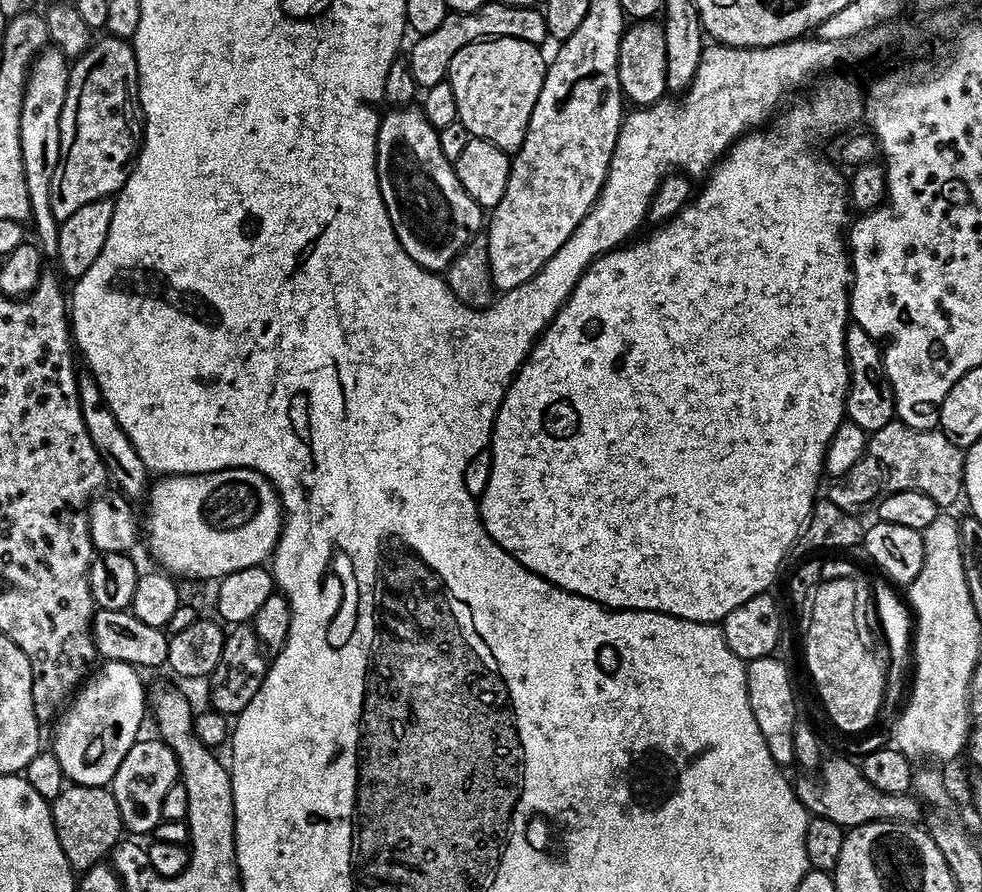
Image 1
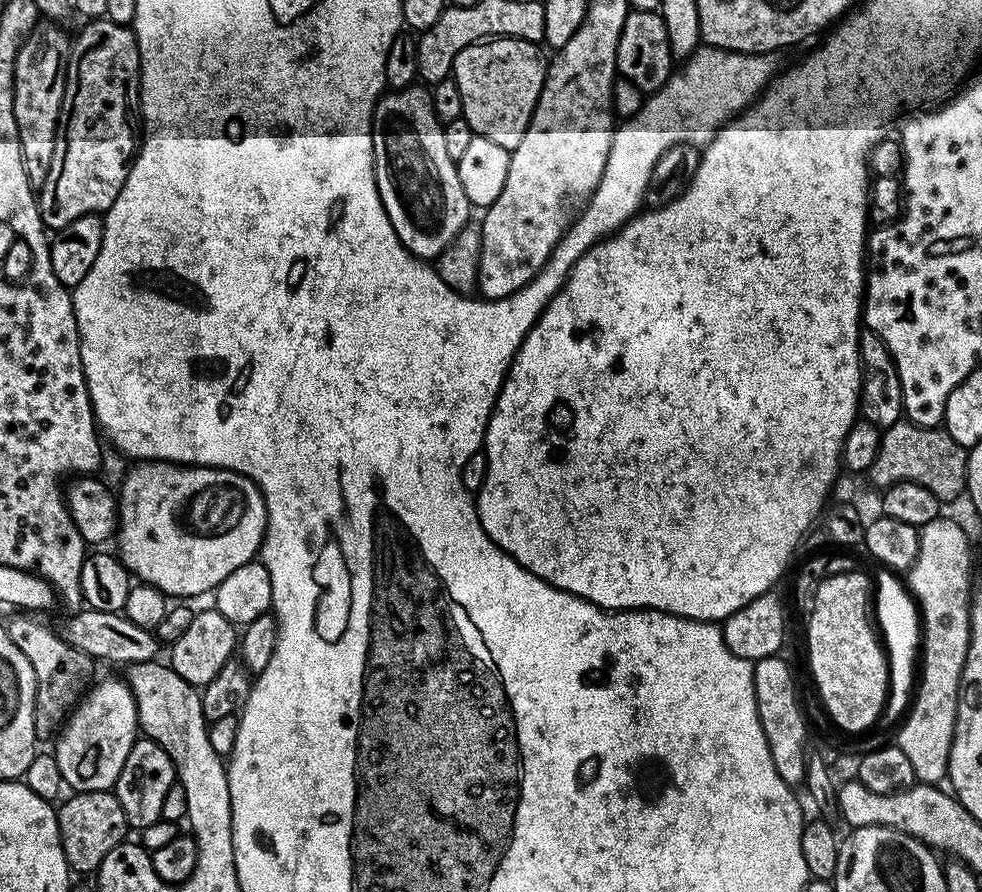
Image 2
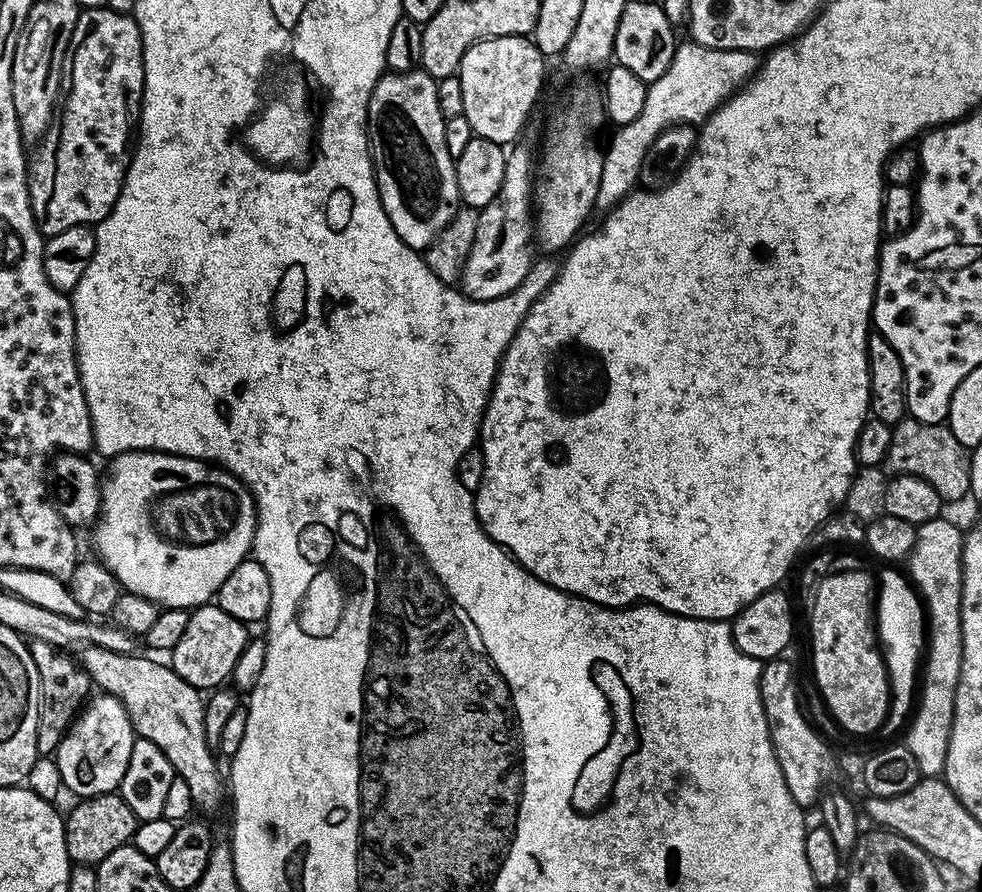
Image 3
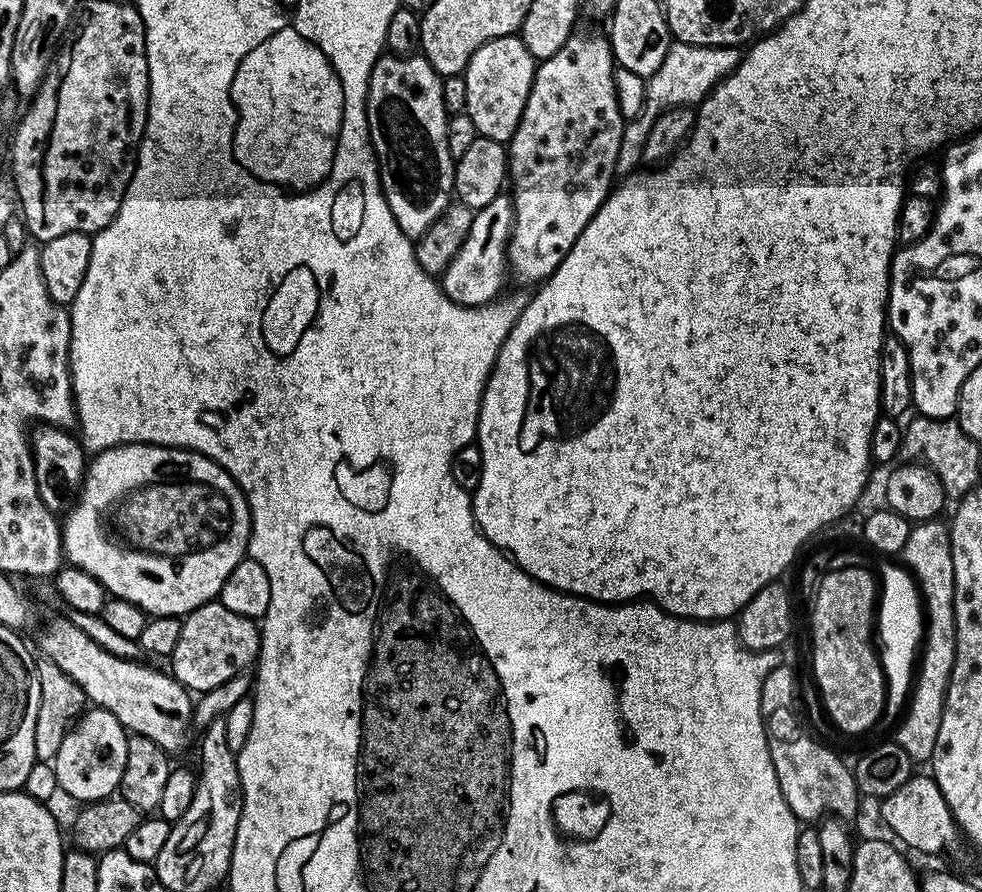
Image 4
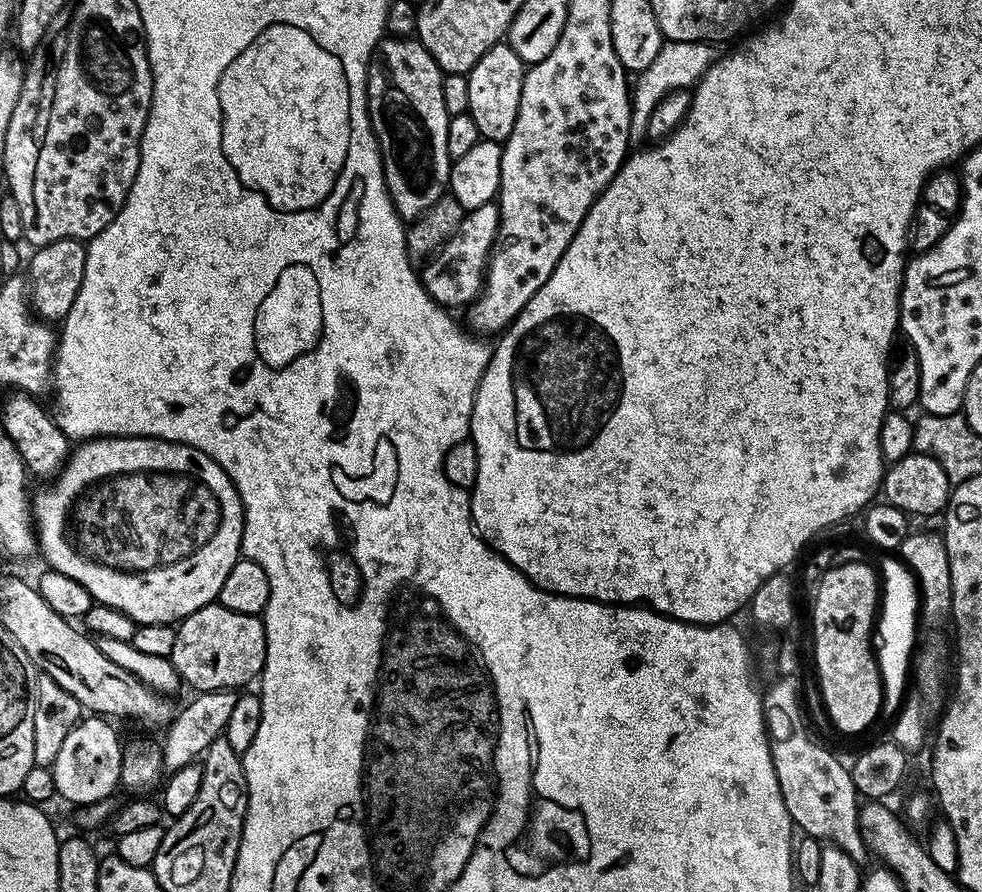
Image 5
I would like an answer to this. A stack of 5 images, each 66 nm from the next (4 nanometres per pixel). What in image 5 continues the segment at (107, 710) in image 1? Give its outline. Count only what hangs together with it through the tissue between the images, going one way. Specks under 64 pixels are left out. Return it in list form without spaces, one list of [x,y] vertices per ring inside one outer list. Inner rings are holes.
[[[92,714],[81,719],[80,723],[74,726],[74,730],[70,730],[70,734],[66,734],[66,742],[62,746],[62,751],[59,752],[58,758],[51,767],[54,774],[56,796],[59,799],[69,800],[72,806],[83,806],[99,800],[107,800],[113,795],[112,791],[117,791],[120,783],[120,745],[122,740],[121,737],[116,737],[115,730],[108,724],[111,723],[107,719]]]

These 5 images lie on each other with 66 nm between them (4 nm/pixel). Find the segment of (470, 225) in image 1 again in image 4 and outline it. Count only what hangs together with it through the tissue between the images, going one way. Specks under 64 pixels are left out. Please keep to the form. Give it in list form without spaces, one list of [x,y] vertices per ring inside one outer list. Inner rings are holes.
[[[382,54],[376,59],[368,79],[366,114],[368,115],[368,139],[376,153],[380,169],[380,191],[394,214],[394,222],[410,238],[418,238],[446,210],[453,199],[456,187],[456,165],[446,146],[446,126],[450,113],[444,108],[442,86],[444,81],[430,66],[422,54],[398,56]]]

